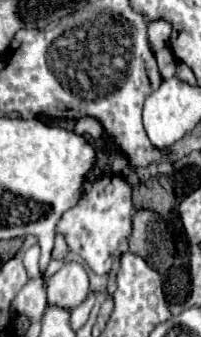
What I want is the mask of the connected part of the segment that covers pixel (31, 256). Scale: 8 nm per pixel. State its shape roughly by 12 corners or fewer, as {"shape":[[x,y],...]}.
{"shape":[[31,245],[23,263],[29,277],[39,275],[39,245]]}

